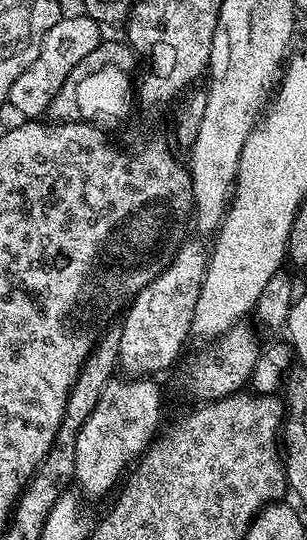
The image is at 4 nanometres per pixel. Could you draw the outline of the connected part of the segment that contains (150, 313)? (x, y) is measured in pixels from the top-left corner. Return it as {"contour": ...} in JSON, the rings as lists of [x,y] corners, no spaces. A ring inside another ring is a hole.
{"contour":[[[193,237],[187,238],[174,252],[170,264],[130,300],[124,311],[126,320],[118,331],[118,366],[127,376],[154,377],[157,371],[166,371],[177,361],[186,339],[191,338],[190,326],[200,297],[202,279],[206,276],[207,262],[207,244]]]}

